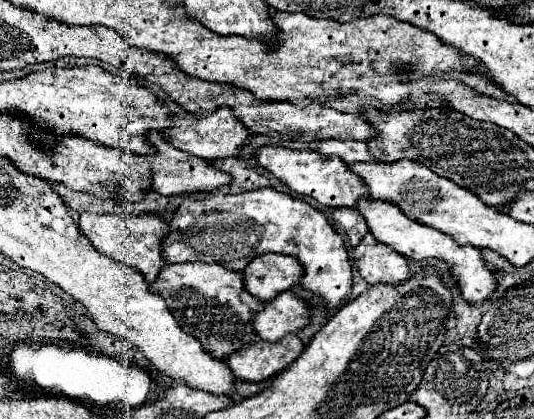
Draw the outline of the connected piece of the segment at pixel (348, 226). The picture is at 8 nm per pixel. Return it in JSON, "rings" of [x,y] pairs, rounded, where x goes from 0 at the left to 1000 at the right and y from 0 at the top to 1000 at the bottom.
{"rings":[[[618,499],[618,527],[625,527],[625,537],[648,561],[659,589],[667,589],[689,551],[682,518],[667,499]]]}

